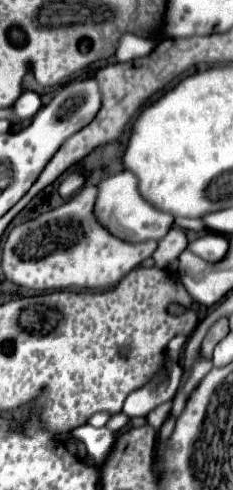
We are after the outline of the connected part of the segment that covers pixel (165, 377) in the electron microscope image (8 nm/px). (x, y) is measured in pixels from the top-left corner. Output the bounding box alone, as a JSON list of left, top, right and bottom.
[123,357,183,417]

